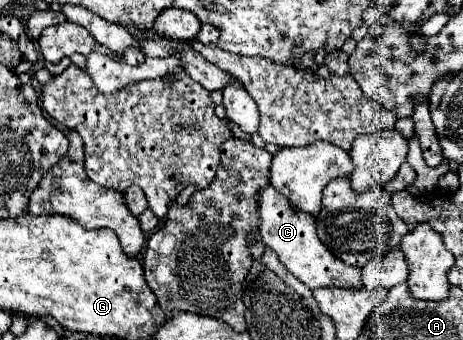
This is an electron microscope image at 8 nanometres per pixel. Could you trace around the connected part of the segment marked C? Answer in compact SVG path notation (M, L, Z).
M264 186L256 194L258 204L258 236L262 244L274 250L280 262L310 290L324 288L324 286L342 286L342 288L362 288L360 282L360 268L346 266L342 260L334 258L330 250L320 242L316 234L316 218L312 214L296 212L290 202L272 186Z

